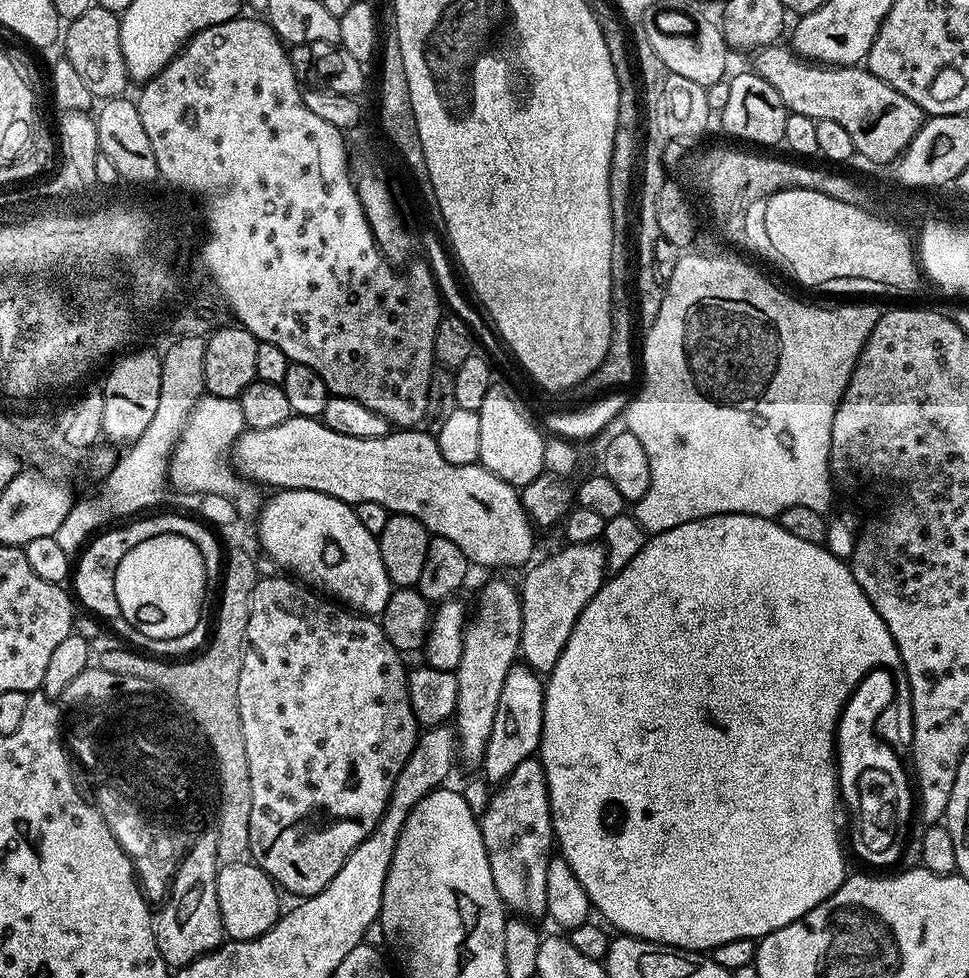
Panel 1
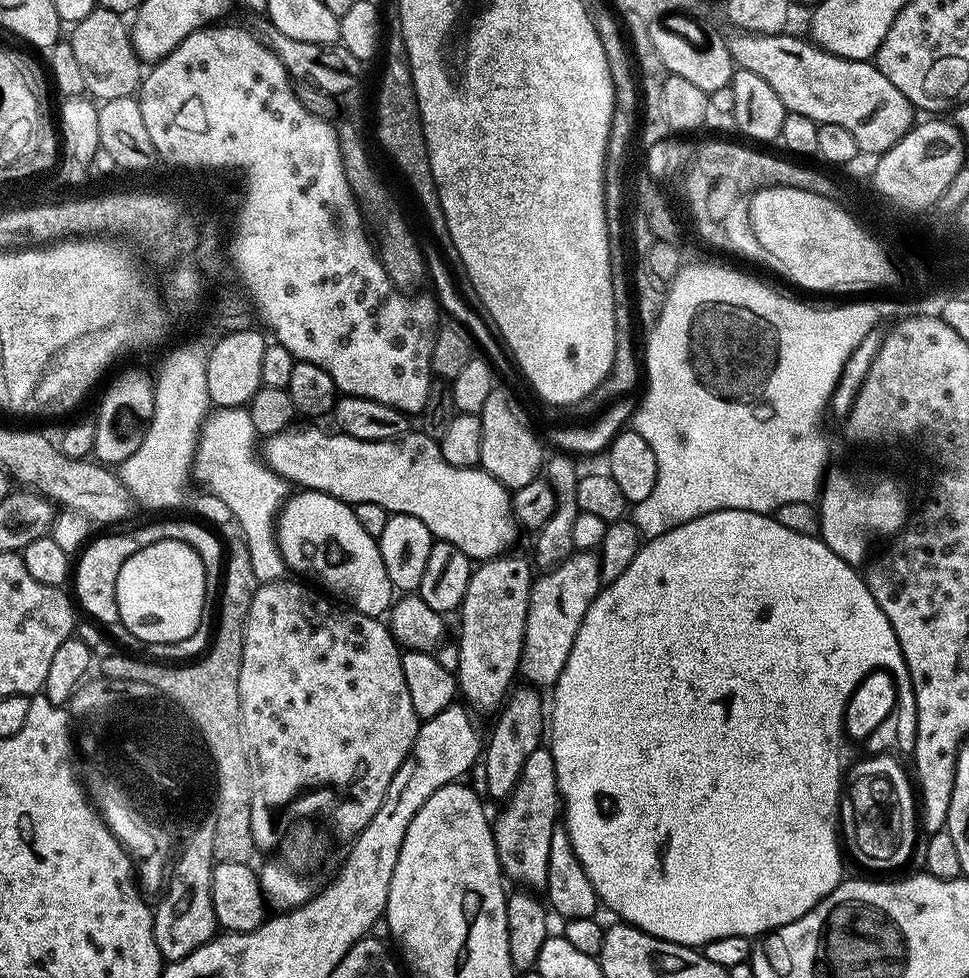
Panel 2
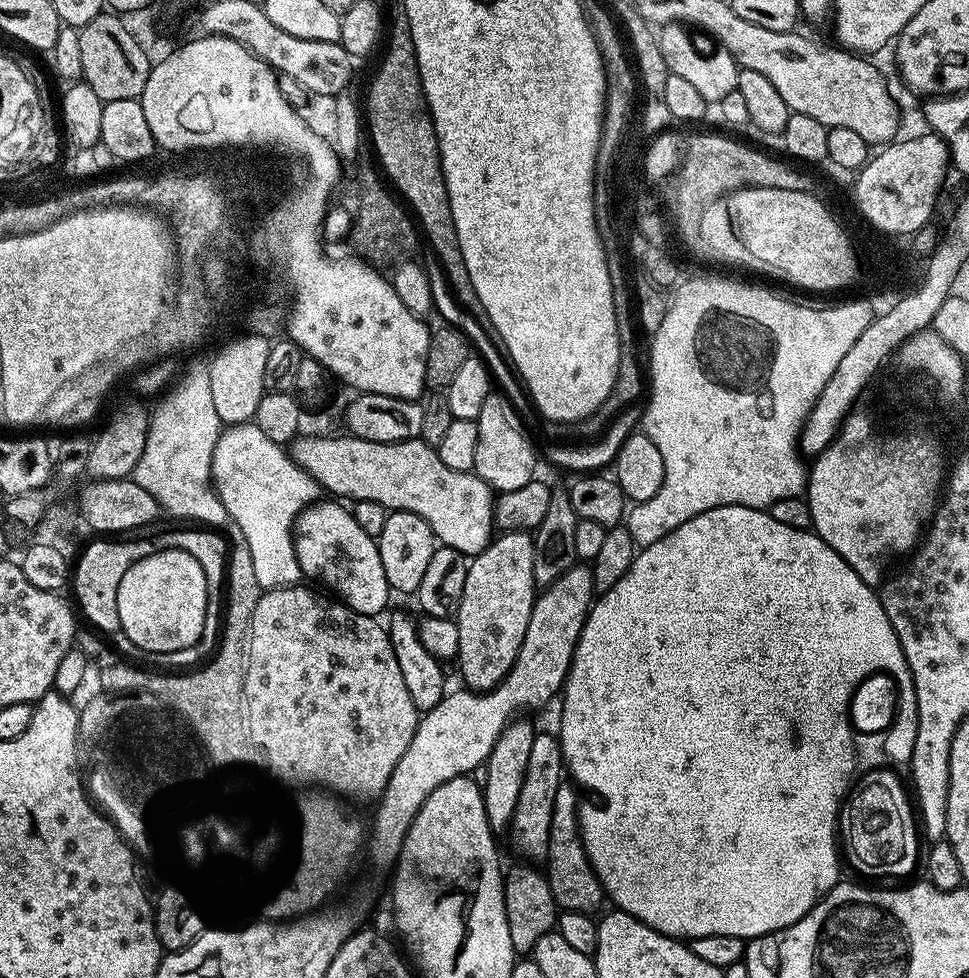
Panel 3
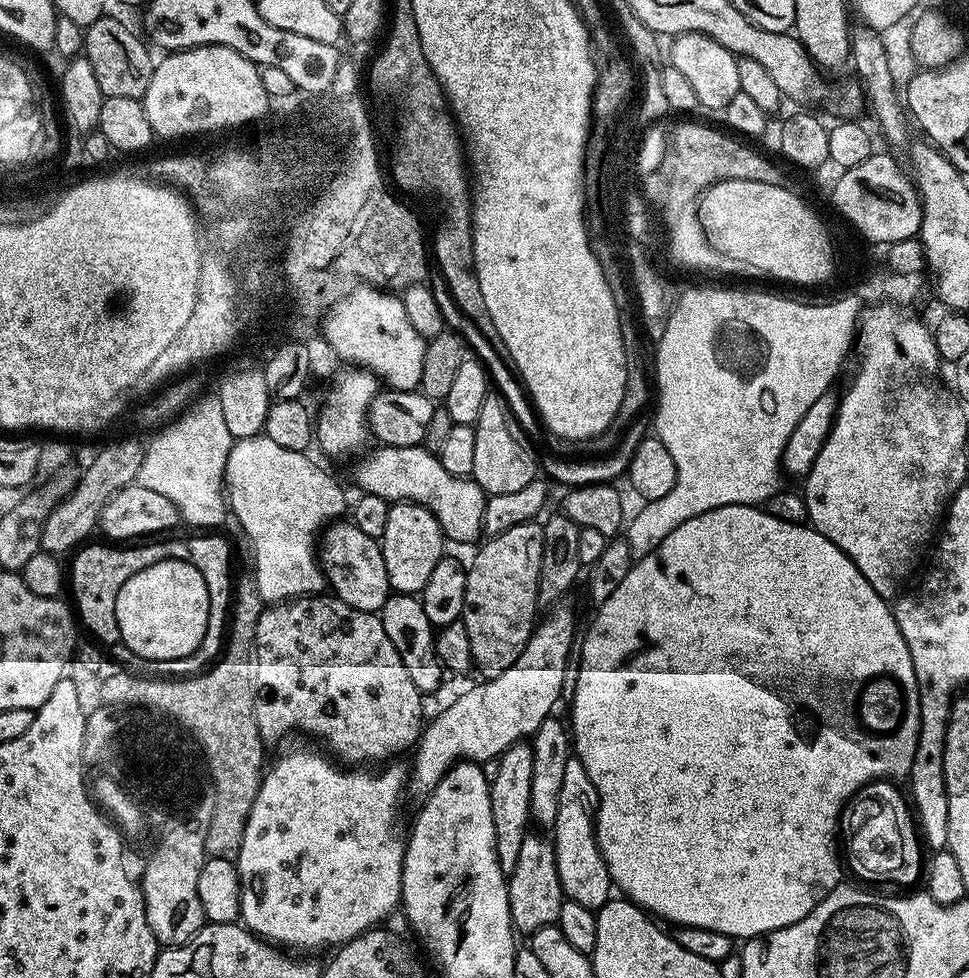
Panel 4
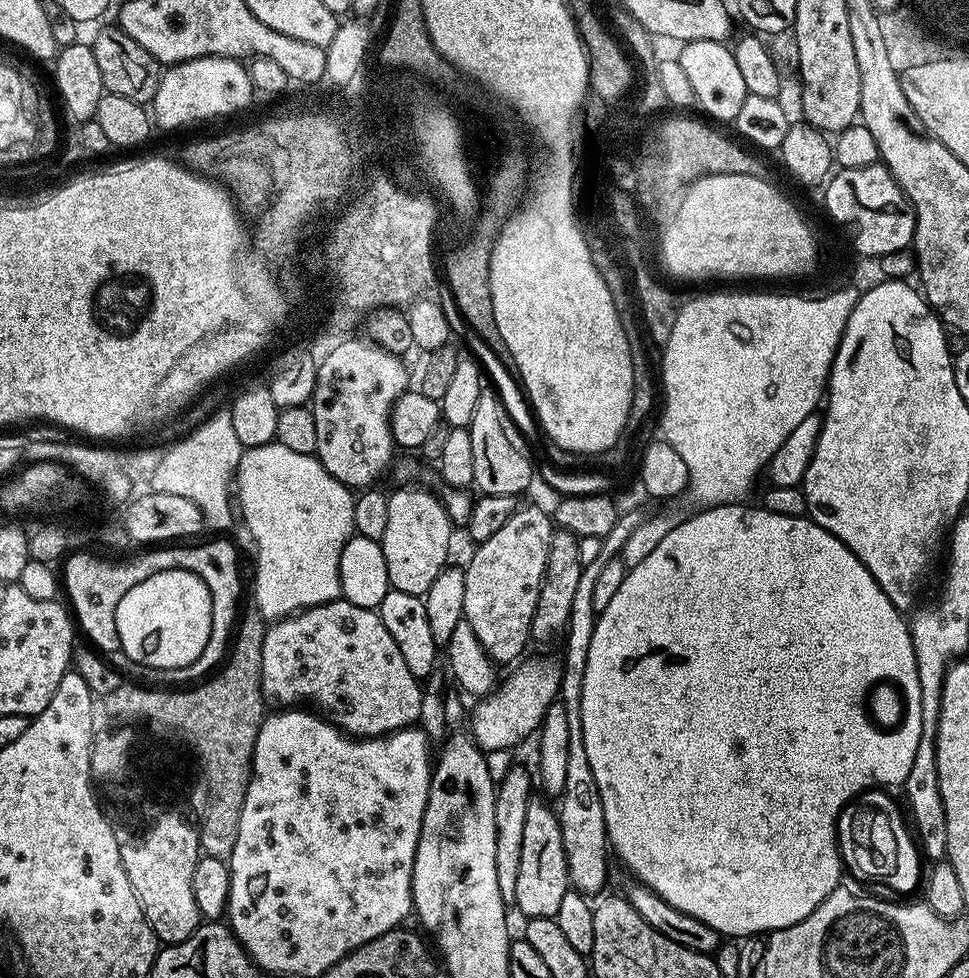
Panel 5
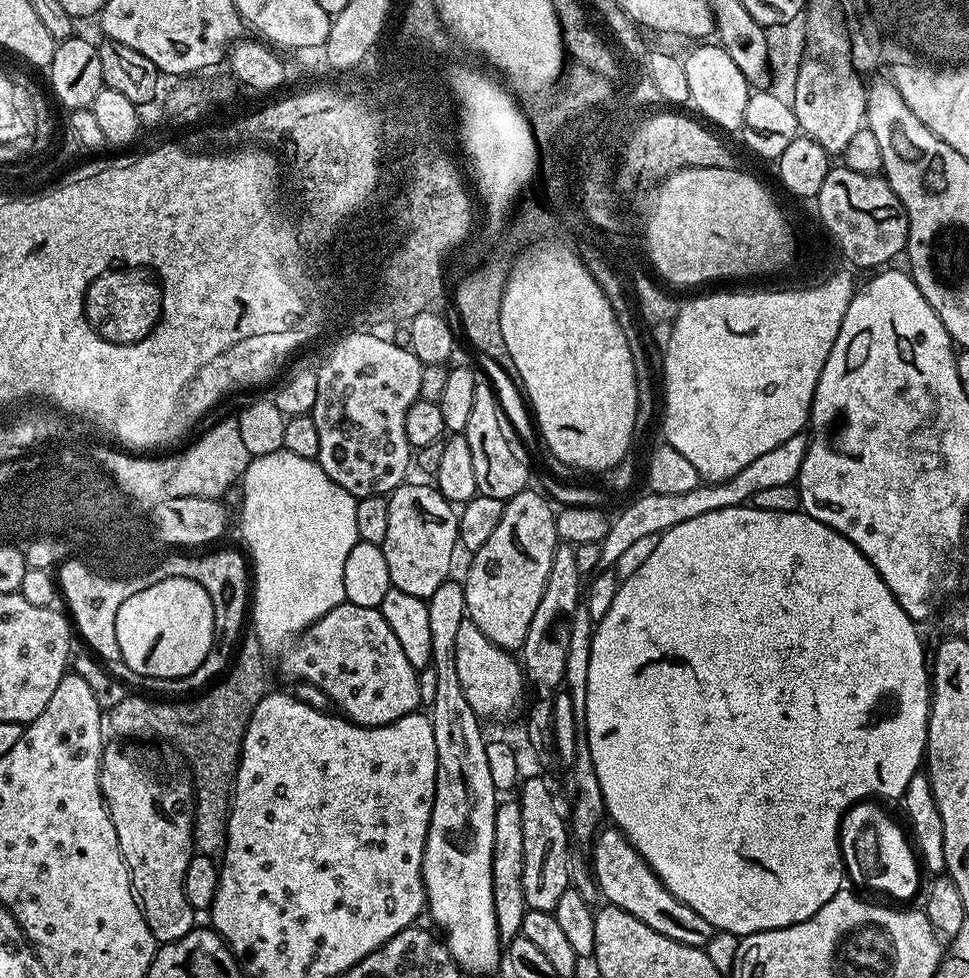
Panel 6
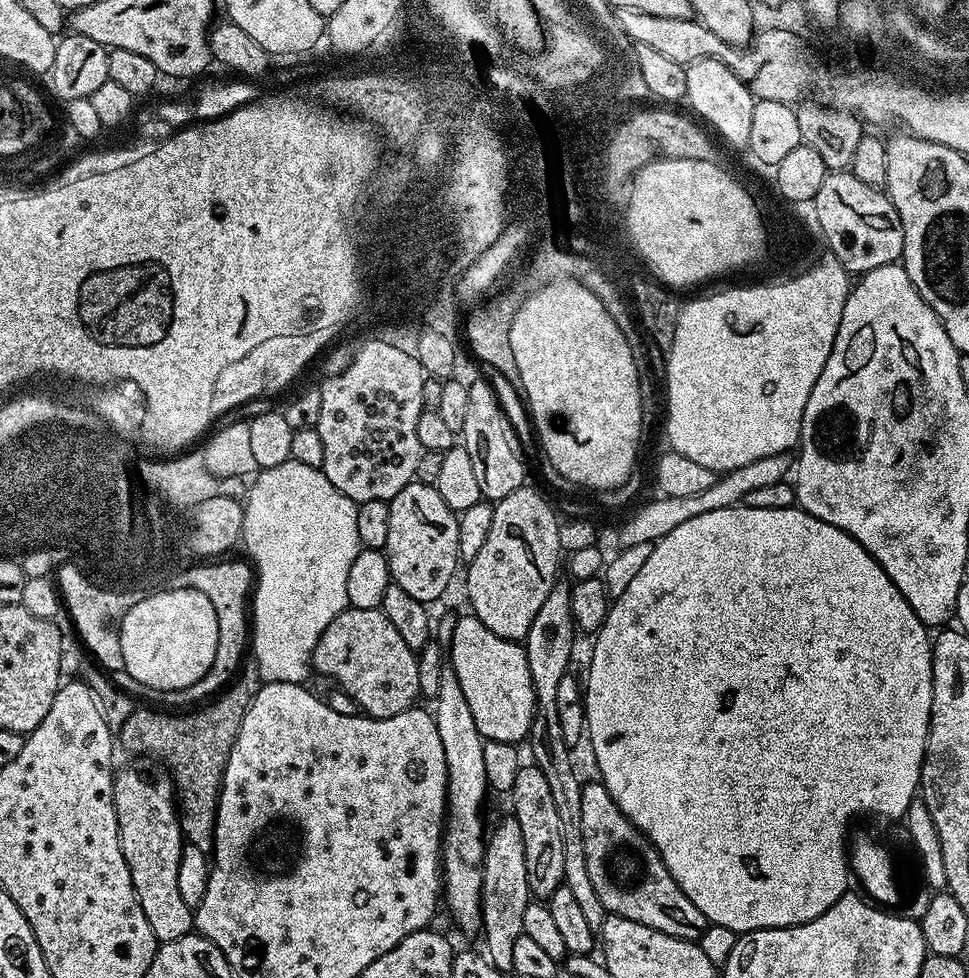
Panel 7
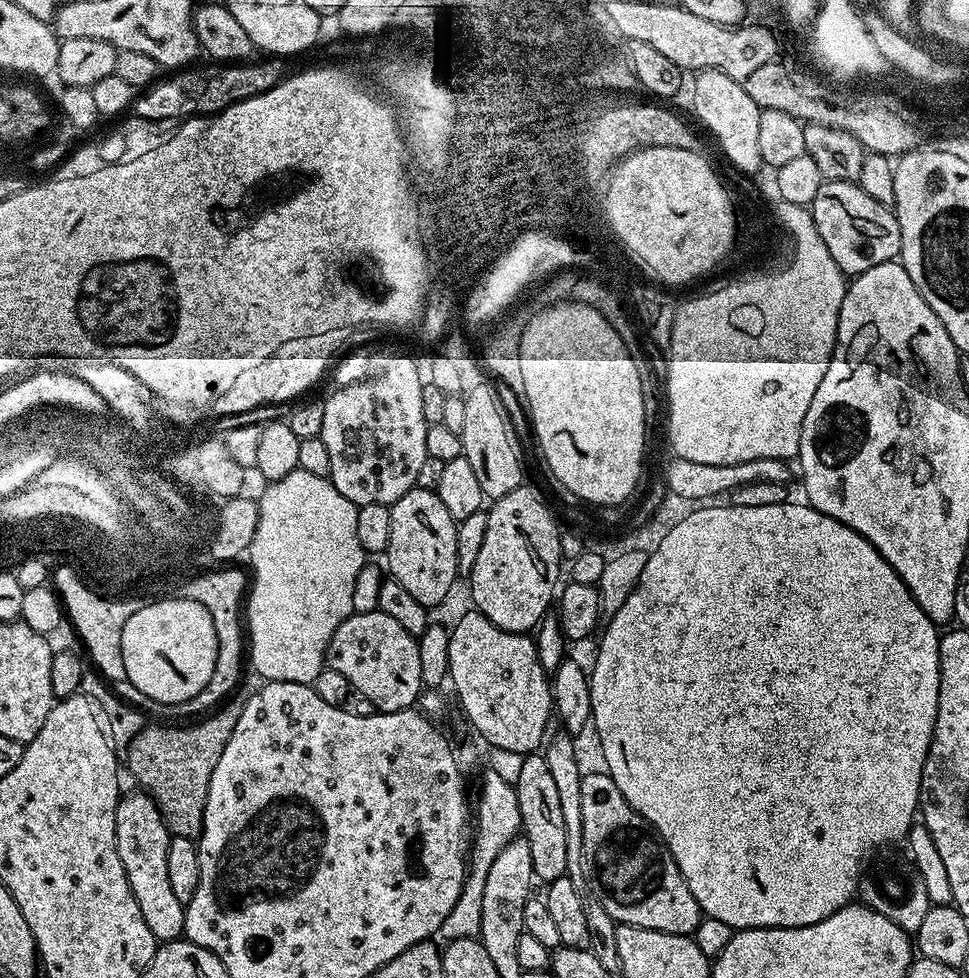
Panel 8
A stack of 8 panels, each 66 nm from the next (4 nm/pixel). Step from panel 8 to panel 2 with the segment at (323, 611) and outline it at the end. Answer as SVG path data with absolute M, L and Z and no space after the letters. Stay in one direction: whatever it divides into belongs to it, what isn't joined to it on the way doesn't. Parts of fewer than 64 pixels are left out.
M247 407L216 408L205 420L196 456L192 459L192 476L195 483L197 480L209 492L207 495L211 499L224 504L225 513L242 530L256 581L268 584L281 579L286 565L276 545L276 518L290 496L290 485L264 463Z

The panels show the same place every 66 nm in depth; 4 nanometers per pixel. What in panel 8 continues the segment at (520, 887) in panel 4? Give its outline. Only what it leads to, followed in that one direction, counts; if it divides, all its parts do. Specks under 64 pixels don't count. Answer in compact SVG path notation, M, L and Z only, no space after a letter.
M527 753L523 757L522 767L514 787L519 804L521 831L530 842L530 852L534 857L536 880L540 882L544 880L545 885L550 885L560 876L565 875L567 870L566 836L558 790L541 753Z

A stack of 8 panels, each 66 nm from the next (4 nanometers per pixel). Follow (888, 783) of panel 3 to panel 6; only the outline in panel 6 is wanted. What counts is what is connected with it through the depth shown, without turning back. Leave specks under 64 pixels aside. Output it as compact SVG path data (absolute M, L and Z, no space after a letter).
M872 800L852 805L840 821L840 852L845 871L858 884L864 884L896 900L908 900L920 884L920 864L901 828L888 816L883 805Z

